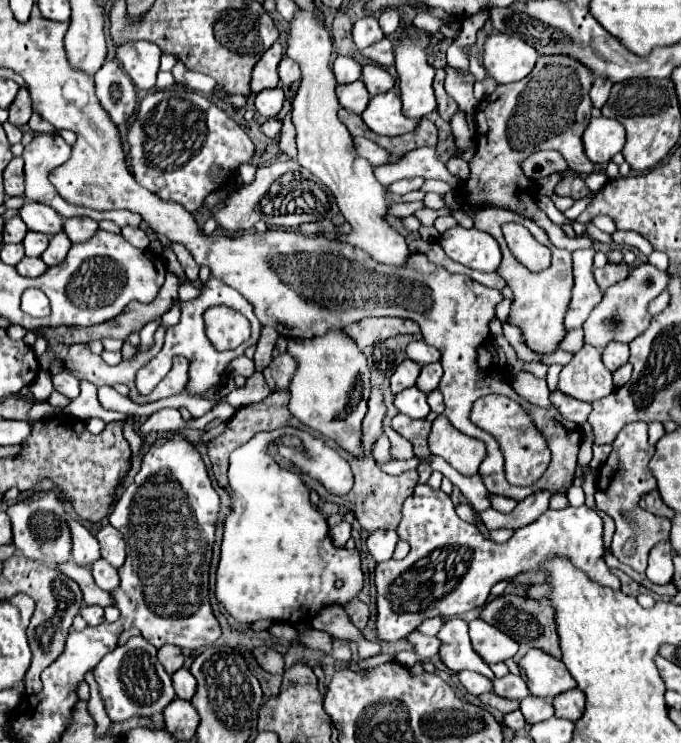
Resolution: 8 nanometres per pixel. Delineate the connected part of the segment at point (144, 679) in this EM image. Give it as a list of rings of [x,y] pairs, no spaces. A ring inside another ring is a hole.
[[[130,637],[128,643],[118,645],[114,651],[106,653],[104,659],[94,667],[94,675],[100,685],[106,713],[112,721],[124,721],[134,715],[152,717],[162,713],[162,709],[176,697],[172,679],[156,657],[156,647],[144,637]]]

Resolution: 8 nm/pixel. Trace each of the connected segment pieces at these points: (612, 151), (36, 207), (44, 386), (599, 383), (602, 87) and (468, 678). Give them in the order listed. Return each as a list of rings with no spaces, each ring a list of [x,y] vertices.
[[[598,117],[588,123],[582,141],[592,163],[608,163],[624,147],[624,127],[614,119]]]
[[[26,201],[18,215],[30,231],[38,231],[44,235],[56,235],[62,231],[62,217],[44,203]]]
[[[40,371],[38,377],[36,377],[36,381],[34,381],[29,388],[35,401],[47,400],[48,397],[50,397],[50,393],[52,393],[50,373],[48,373],[48,371]]]
[[[584,345],[562,369],[558,389],[568,397],[594,403],[614,391],[612,373],[602,363],[602,351]]]
[[[596,77],[594,83],[592,83],[592,89],[590,89],[590,99],[592,99],[592,105],[594,107],[602,107],[606,103],[606,97],[610,95],[610,81],[608,79],[602,79],[602,77]]]
[[[462,671],[462,673],[458,673],[458,677],[460,677],[460,683],[466,687],[466,691],[472,693],[472,695],[482,695],[482,693],[492,691],[490,679],[484,677],[484,675],[480,675],[480,673]]]

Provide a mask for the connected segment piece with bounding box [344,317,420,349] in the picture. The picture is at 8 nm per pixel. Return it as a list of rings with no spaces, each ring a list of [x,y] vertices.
[[[368,317],[362,319],[360,323],[346,327],[344,331],[352,339],[356,339],[360,349],[374,345],[374,341],[384,341],[386,337],[402,333],[420,333],[418,325],[412,319],[398,319],[398,317]]]

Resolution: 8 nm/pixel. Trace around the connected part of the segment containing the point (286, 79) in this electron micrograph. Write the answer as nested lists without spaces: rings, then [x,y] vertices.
[[[284,57],[280,61],[280,67],[278,67],[278,75],[280,75],[280,85],[290,85],[290,83],[296,83],[300,79],[300,67],[296,61]]]

